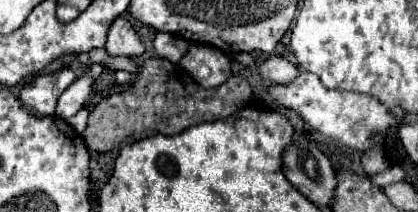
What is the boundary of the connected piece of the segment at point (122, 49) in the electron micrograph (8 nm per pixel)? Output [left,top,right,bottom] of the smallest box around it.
[106,16,146,58]

